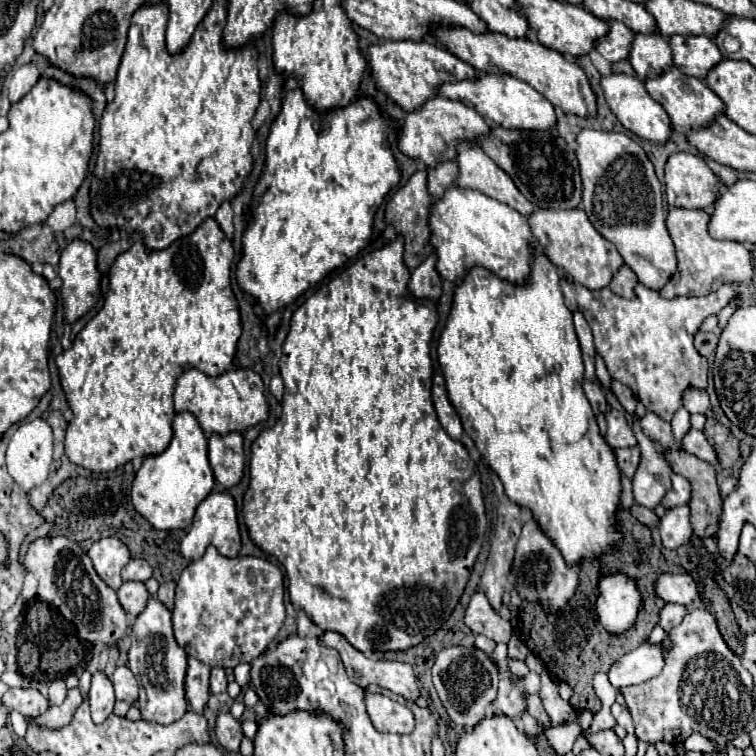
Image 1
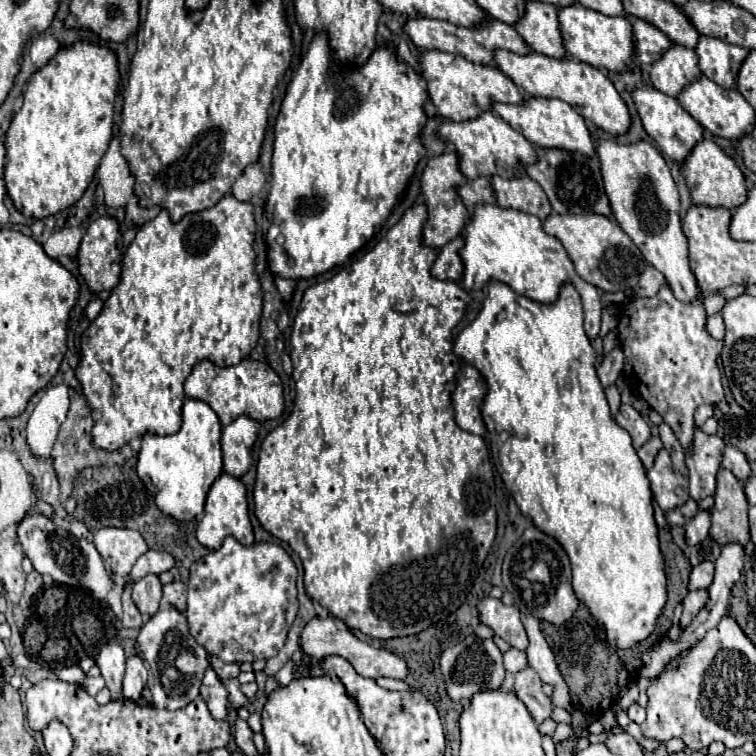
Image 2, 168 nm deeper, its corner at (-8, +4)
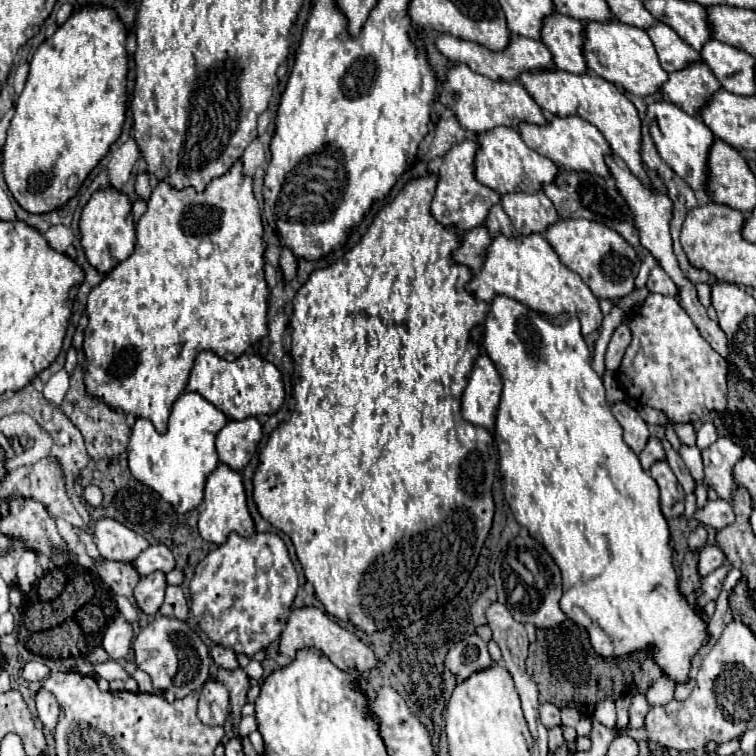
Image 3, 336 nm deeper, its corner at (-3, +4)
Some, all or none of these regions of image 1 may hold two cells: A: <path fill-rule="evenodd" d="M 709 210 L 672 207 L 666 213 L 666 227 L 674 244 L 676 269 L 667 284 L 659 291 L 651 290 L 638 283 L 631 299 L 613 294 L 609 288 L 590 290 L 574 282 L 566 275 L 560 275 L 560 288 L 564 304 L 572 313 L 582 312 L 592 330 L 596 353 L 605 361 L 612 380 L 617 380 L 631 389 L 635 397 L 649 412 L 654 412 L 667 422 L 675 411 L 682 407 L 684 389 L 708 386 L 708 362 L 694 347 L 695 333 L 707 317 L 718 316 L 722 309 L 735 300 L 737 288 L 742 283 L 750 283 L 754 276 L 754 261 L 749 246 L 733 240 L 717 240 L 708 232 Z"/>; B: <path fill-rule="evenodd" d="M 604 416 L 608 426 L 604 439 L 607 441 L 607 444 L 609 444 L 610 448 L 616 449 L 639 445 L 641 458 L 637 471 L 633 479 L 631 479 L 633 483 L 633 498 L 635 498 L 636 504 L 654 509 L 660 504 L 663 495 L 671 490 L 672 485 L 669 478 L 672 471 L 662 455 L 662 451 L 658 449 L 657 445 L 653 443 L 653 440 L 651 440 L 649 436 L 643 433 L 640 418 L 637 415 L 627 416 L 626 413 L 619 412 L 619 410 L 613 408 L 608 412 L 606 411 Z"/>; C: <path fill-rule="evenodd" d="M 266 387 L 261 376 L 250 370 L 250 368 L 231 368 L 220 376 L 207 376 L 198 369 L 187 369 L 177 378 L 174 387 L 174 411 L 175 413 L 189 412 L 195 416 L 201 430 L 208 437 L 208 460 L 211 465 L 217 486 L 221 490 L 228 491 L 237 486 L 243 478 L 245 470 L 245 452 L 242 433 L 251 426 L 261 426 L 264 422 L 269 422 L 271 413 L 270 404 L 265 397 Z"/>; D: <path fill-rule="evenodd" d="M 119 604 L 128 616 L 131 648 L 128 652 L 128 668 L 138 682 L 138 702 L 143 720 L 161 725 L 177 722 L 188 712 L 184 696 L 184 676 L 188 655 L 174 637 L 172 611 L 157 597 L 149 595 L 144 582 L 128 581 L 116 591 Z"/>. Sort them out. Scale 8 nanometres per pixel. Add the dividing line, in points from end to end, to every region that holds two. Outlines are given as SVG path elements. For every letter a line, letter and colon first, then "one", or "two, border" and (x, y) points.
A: two, border (737, 287), (734, 283), (725, 282), (704, 295), (671, 298), (663, 297), (658, 291)
B: two, border (629, 416), (630, 428), (637, 444)
C: two, border (241, 433), (229, 431), (222, 435), (213, 433), (208, 437)
D: two, border (150, 596), (144, 607), (129, 624)

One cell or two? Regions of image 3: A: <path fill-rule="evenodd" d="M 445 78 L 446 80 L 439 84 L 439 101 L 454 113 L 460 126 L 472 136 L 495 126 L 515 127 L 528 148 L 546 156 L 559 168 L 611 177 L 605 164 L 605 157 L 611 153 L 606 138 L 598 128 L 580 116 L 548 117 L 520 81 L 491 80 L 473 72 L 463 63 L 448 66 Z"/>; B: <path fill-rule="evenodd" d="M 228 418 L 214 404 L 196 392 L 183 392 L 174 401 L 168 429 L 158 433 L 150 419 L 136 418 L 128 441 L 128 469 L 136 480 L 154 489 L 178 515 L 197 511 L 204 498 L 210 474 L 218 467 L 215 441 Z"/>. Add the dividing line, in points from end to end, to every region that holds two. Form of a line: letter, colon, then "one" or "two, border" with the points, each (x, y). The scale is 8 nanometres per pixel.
A: two, border (548, 117), (542, 124), (522, 120), (515, 127)
B: one

